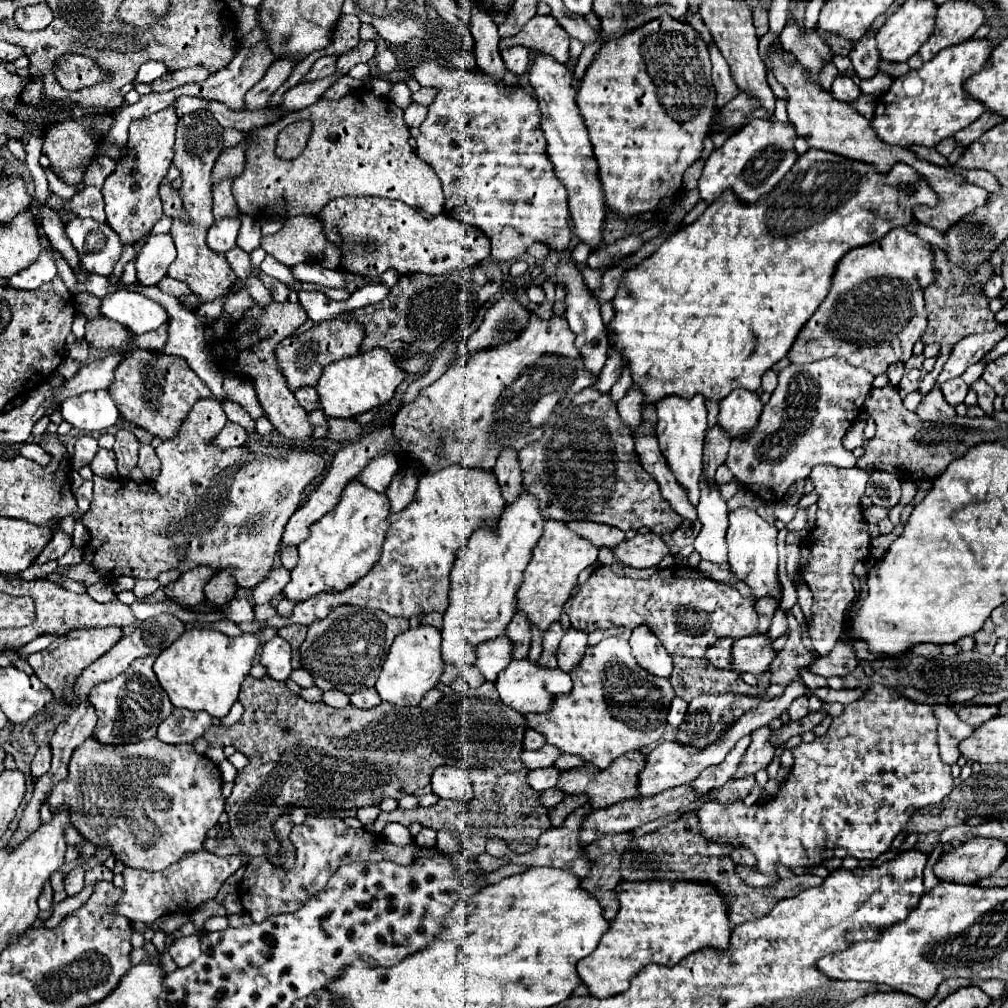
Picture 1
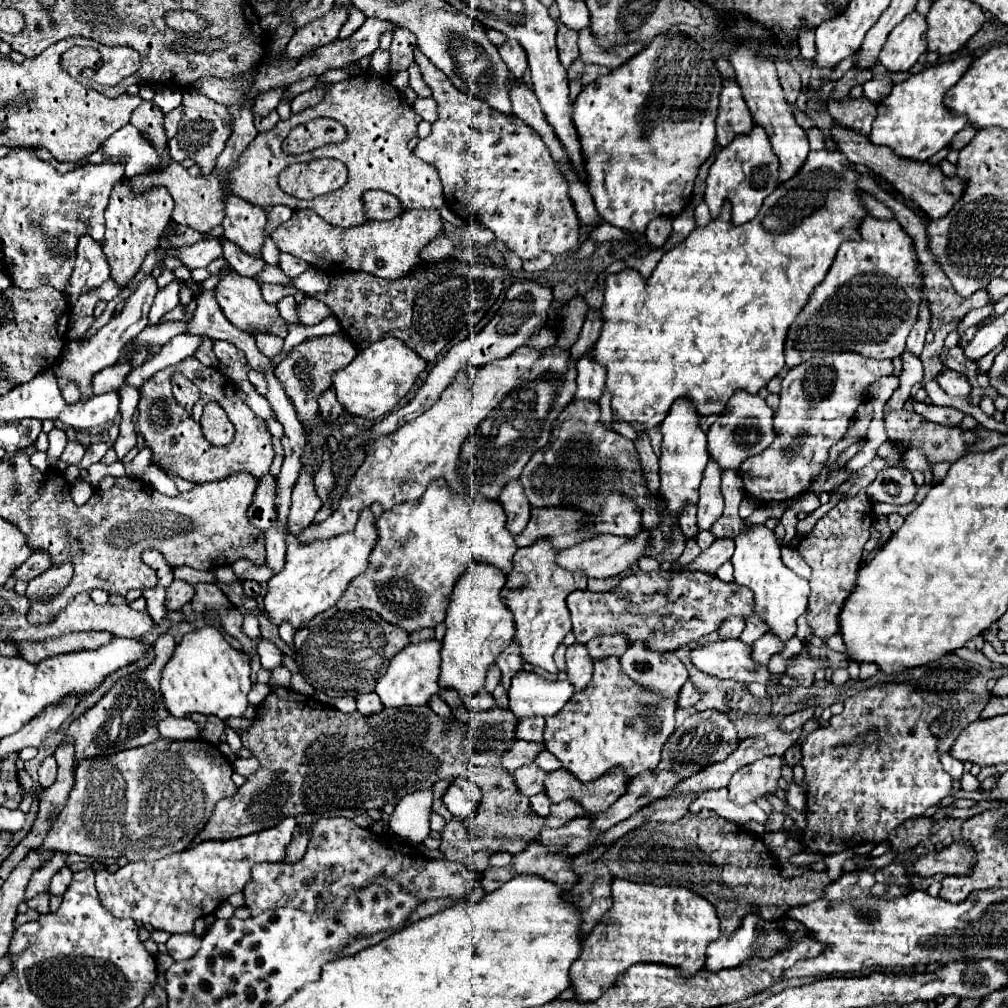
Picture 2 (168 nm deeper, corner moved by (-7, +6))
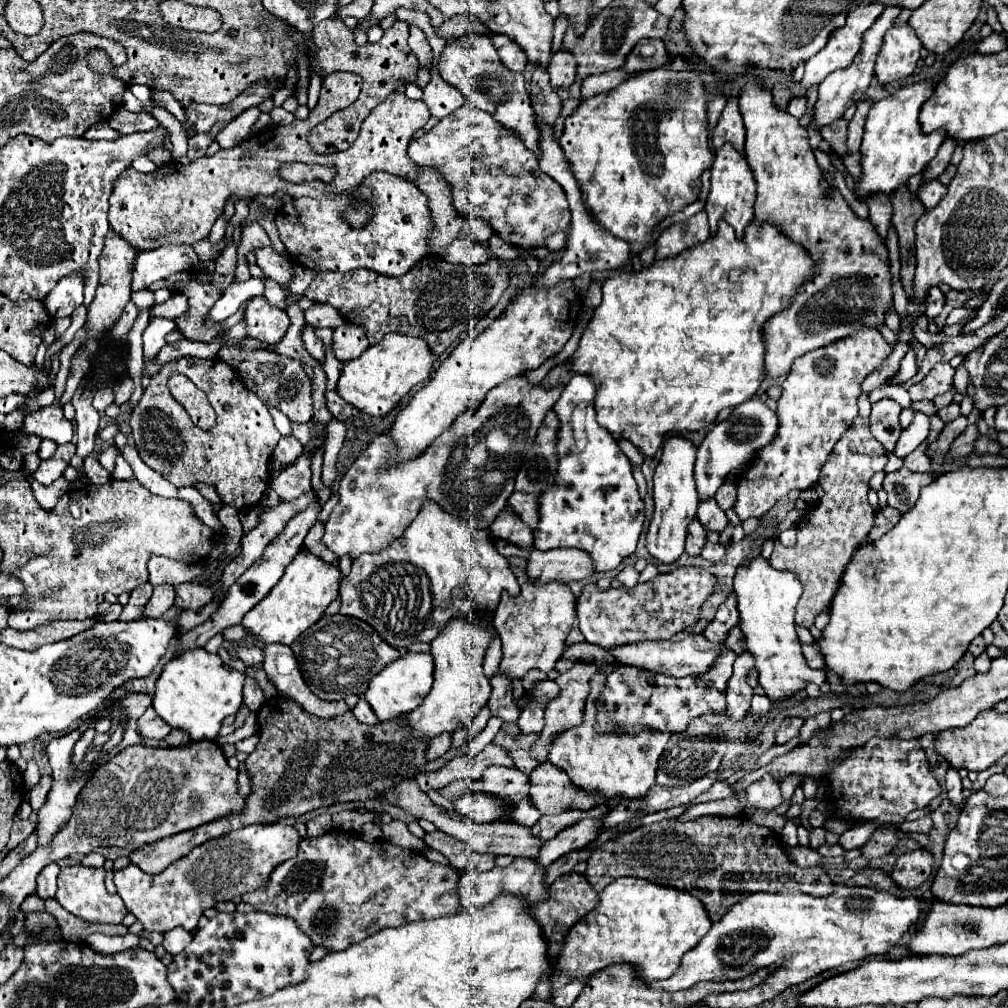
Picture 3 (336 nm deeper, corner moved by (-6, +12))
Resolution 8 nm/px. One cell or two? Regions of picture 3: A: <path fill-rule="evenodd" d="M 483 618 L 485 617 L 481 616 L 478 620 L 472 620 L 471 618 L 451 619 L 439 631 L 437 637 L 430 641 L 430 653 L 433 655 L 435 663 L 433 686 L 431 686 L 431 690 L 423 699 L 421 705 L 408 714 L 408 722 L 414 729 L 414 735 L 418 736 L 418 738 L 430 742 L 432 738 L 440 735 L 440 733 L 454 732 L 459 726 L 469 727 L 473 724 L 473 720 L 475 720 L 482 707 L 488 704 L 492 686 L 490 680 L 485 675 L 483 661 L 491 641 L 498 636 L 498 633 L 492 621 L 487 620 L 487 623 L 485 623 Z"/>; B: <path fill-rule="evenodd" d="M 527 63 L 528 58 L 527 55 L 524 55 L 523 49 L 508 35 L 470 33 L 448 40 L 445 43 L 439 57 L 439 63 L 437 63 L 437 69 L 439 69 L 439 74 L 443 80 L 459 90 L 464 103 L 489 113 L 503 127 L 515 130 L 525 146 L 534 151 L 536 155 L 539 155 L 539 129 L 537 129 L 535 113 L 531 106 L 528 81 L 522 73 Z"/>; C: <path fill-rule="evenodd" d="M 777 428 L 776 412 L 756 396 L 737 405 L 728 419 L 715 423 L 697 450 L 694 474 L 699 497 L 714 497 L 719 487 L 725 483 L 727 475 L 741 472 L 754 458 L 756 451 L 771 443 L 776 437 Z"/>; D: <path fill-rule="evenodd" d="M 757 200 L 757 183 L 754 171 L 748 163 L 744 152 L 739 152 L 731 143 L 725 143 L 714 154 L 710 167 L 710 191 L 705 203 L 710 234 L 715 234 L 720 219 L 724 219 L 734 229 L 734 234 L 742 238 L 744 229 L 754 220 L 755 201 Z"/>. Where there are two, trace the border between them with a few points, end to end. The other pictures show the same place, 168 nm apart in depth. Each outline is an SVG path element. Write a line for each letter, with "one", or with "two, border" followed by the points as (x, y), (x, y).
A: one
B: two, border (489, 34), (500, 60), (509, 69), (521, 73)
C: one
D: one

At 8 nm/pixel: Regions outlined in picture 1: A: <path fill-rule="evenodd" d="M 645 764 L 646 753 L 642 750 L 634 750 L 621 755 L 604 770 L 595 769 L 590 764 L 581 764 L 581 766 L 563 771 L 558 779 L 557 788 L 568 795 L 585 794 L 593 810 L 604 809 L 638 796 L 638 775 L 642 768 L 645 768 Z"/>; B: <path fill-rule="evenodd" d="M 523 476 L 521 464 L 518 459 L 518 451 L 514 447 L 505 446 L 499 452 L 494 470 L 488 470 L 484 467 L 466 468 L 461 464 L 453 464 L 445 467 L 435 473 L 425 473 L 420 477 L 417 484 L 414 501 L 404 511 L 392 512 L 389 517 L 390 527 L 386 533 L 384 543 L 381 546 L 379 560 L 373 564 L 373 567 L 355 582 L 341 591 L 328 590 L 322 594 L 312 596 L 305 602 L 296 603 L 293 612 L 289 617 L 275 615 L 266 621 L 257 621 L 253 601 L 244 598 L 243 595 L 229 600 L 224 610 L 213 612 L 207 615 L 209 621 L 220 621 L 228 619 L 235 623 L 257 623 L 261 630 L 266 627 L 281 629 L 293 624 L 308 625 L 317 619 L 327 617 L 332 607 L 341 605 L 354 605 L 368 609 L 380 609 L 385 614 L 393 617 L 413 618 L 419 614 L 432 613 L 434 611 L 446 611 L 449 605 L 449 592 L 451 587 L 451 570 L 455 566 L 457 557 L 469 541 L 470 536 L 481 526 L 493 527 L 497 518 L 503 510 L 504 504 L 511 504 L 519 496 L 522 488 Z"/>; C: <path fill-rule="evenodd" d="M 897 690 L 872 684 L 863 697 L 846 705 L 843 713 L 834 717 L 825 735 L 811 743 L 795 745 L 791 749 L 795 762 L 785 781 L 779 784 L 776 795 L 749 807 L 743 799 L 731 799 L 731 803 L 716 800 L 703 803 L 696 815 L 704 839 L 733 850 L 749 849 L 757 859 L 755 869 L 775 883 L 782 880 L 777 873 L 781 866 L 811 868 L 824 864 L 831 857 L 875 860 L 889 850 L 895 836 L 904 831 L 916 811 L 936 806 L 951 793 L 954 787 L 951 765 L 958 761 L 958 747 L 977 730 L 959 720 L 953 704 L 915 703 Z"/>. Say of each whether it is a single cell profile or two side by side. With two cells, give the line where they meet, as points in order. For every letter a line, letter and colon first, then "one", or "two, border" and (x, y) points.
A: one
B: two, border (494, 470), (493, 473), (496, 476), (496, 481), (505, 503)
C: two, border (930, 705), (937, 723), (937, 746), (940, 758), (950, 766)

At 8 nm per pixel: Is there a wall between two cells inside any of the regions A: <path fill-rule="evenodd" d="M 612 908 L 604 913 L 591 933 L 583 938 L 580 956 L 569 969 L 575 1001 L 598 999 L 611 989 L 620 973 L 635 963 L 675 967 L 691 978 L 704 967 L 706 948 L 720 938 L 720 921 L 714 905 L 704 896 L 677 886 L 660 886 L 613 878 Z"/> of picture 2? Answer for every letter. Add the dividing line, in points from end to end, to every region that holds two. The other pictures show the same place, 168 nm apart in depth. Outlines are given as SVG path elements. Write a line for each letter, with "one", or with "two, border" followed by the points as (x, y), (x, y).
A: one

